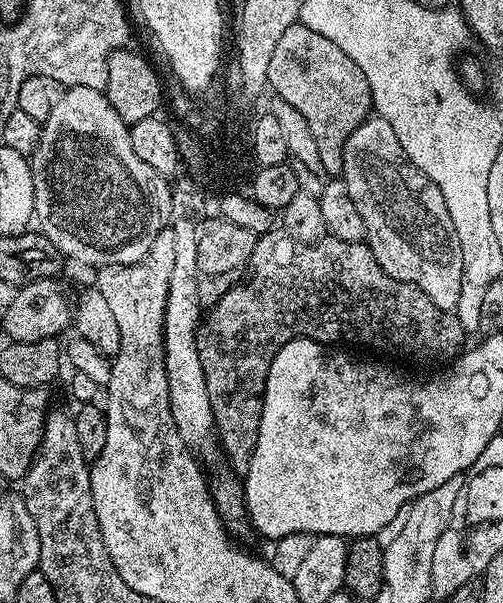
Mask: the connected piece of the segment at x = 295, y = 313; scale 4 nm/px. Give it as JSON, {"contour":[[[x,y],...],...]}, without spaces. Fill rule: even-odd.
{"contour":[[[283,230],[263,233],[256,241],[254,254],[250,254],[248,270],[244,273],[244,279],[230,290],[226,290],[226,294],[222,294],[222,298],[218,298],[218,302],[207,309],[200,325],[200,335],[196,337],[196,345],[200,351],[200,361],[202,362],[202,374],[206,378],[206,390],[210,394],[210,406],[216,423],[218,444],[222,449],[222,456],[224,452],[225,458],[228,459],[227,467],[237,474],[247,473],[250,458],[254,454],[254,446],[258,442],[258,426],[260,425],[262,406],[264,405],[264,379],[268,377],[270,362],[274,358],[274,354],[278,354],[282,345],[290,342],[295,336],[305,336],[311,340],[319,340],[325,346],[339,345],[336,344],[339,340],[344,343],[341,344],[344,346],[365,344],[368,348],[377,348],[380,352],[389,352],[390,355],[401,356],[404,360],[417,360],[420,364],[436,364],[432,366],[444,366],[455,360],[465,347],[464,339],[466,339],[462,322],[458,322],[455,312],[447,312],[438,306],[434,306],[434,302],[430,302],[430,298],[426,298],[426,294],[422,294],[422,290],[418,290],[418,286],[407,284],[398,278],[390,278],[390,274],[386,274],[386,270],[382,270],[382,266],[378,266],[378,262],[374,258],[374,254],[368,249],[367,243],[321,238],[315,244],[304,244],[302,241],[294,239],[289,232]]]}

